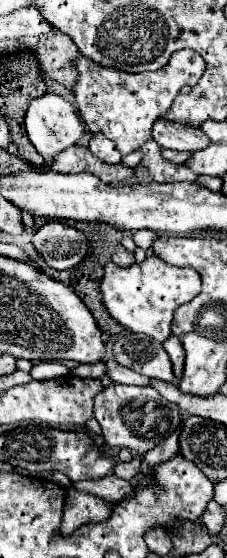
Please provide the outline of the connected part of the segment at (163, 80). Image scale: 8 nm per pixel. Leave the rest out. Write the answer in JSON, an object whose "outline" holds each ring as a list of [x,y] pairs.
{"outline":[[[176,51],[162,69],[148,73],[108,69],[88,57],[80,57],[76,61],[76,69],[78,83],[74,87],[74,99],[86,127],[90,133],[104,133],[104,137],[116,143],[122,155],[128,155],[150,139],[152,123],[172,105],[182,87],[194,87],[198,83],[206,65],[196,51]]]}

